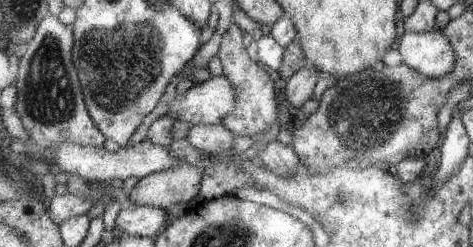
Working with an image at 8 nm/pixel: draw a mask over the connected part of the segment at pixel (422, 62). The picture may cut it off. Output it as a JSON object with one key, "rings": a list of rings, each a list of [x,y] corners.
{"rings":[[[438,28],[429,32],[406,32],[398,50],[402,62],[423,76],[443,78],[457,66],[449,38]]]}

